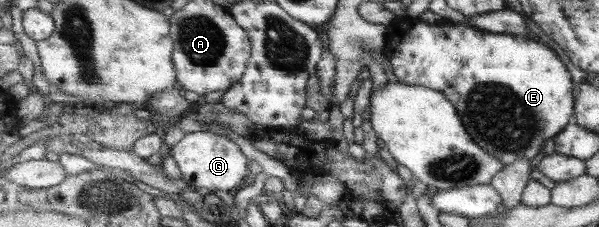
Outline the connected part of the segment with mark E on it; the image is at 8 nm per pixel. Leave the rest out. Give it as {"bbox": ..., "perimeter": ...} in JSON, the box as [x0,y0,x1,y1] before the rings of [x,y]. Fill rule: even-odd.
{"bbox":[390,21,577,166],"perimeter":[[[443,21],[435,25],[421,22],[411,30],[401,30],[402,41],[390,49],[391,63],[399,82],[425,86],[446,94],[455,104],[473,139],[492,156],[503,160],[506,166],[519,160],[534,159],[543,152],[547,140],[565,131],[575,117],[577,96],[573,74],[555,50],[544,43],[523,36],[495,34]],[[501,122],[511,122],[501,130]]]}

